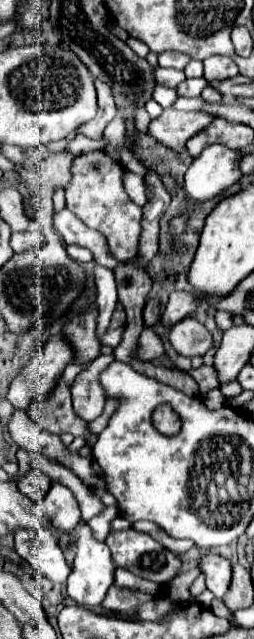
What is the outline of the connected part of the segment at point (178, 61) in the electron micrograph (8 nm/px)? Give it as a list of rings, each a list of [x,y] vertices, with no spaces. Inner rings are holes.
[[[164,51],[158,55],[158,65],[160,67],[174,67],[174,69],[184,69],[190,63],[188,55],[182,55],[180,51]]]

